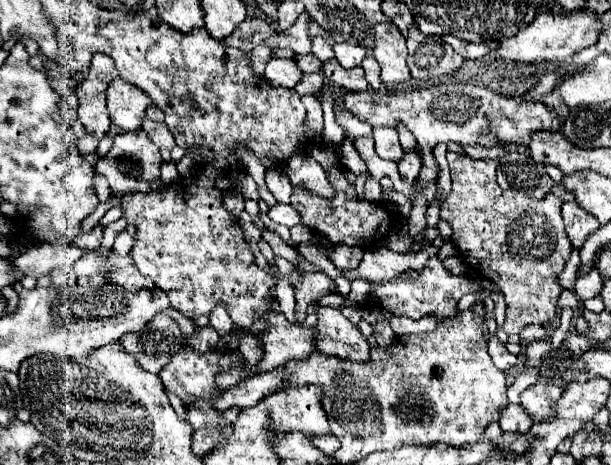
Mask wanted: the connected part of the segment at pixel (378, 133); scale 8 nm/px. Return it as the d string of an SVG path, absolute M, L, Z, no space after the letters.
M374 128L374 142L376 142L376 152L378 156L386 158L386 160L402 160L404 158L404 150L398 142L398 132L394 128Z

